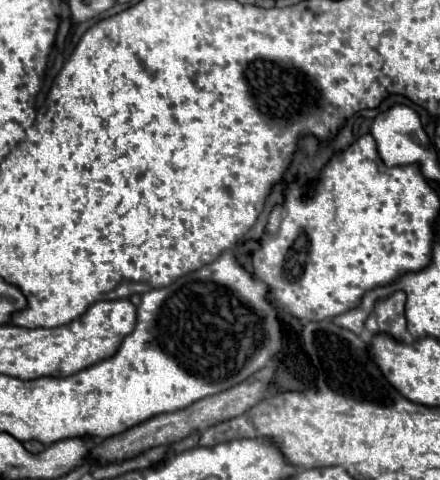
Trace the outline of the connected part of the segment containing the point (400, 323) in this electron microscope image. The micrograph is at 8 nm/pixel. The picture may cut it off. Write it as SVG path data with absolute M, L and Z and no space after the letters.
M395 291L385 299L377 299L371 315L365 321L365 327L371 333L387 333L395 339L401 339L407 331L405 303L407 295L403 291Z

